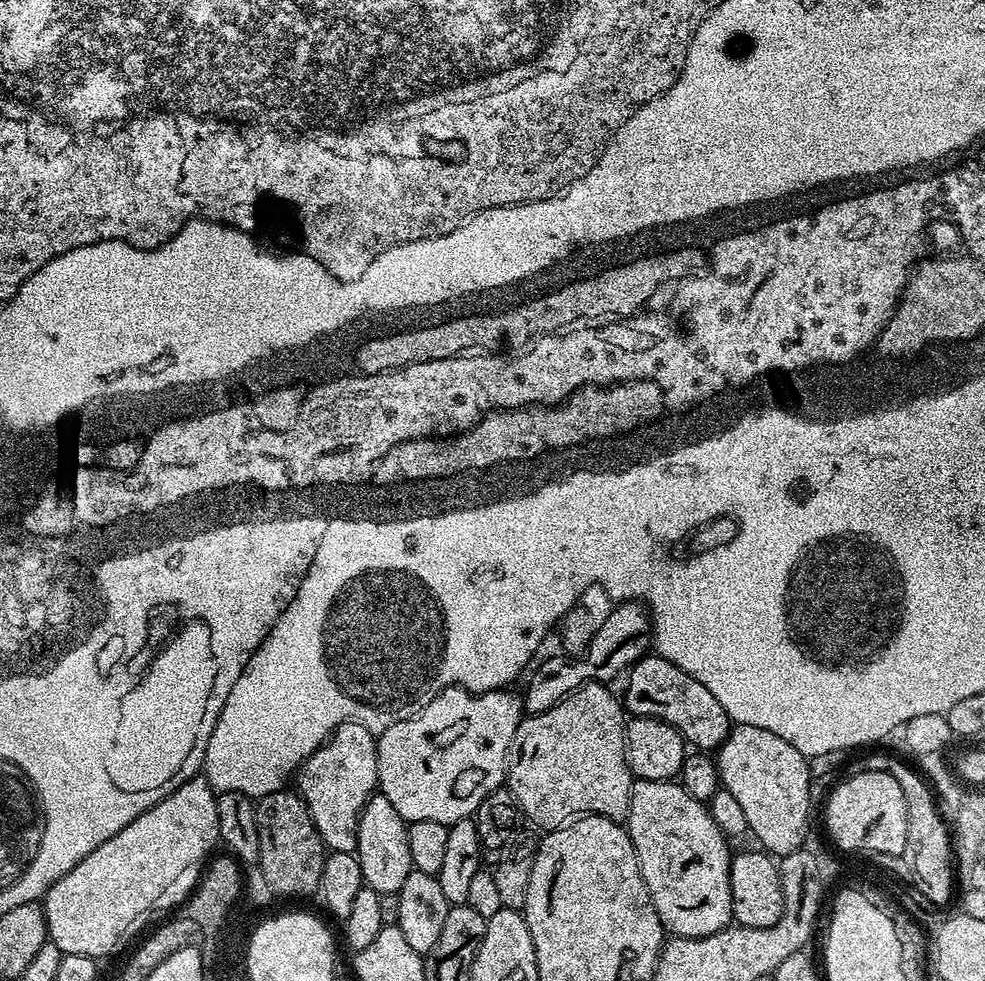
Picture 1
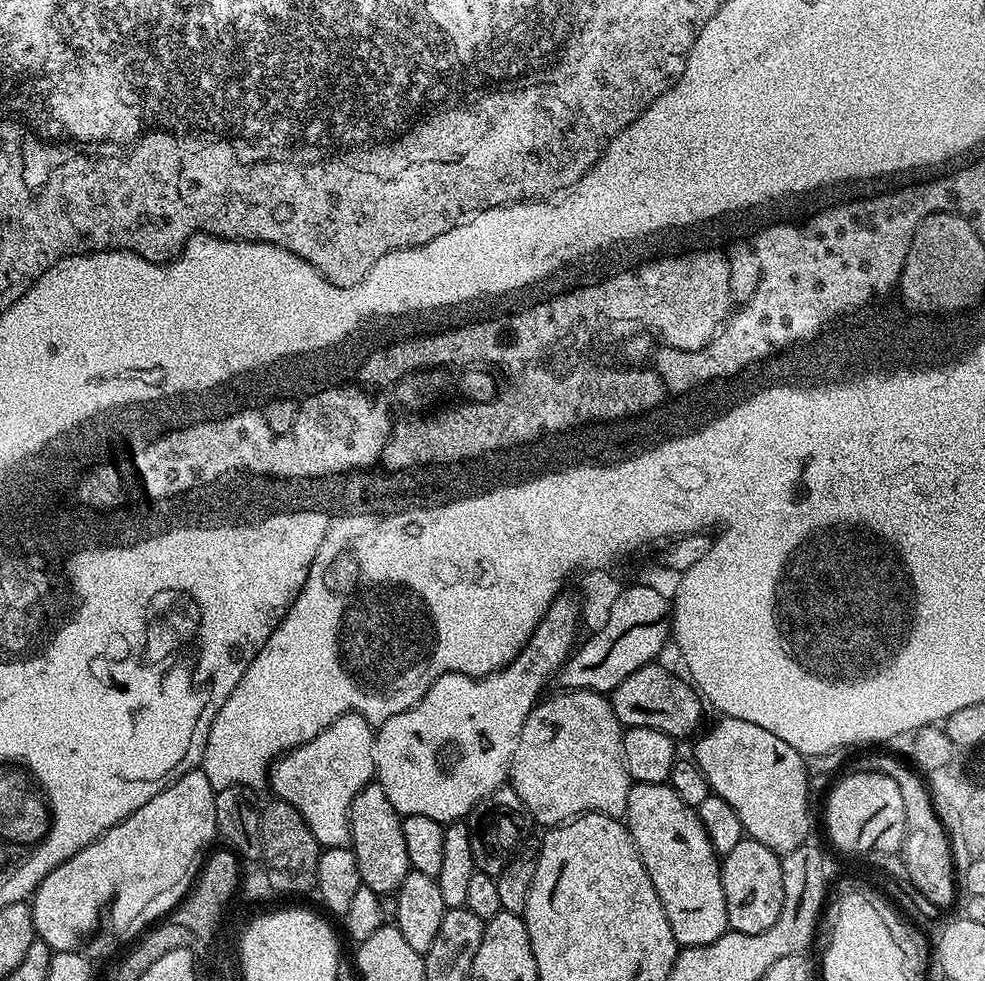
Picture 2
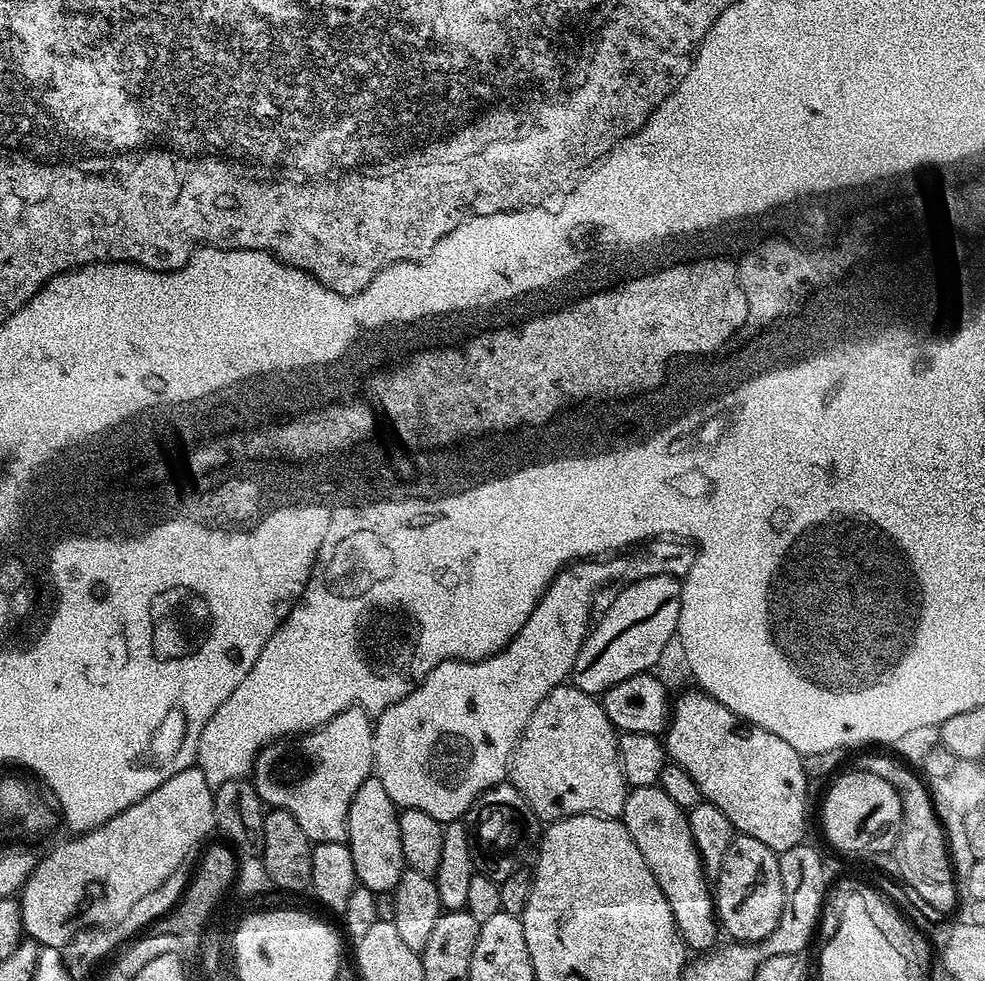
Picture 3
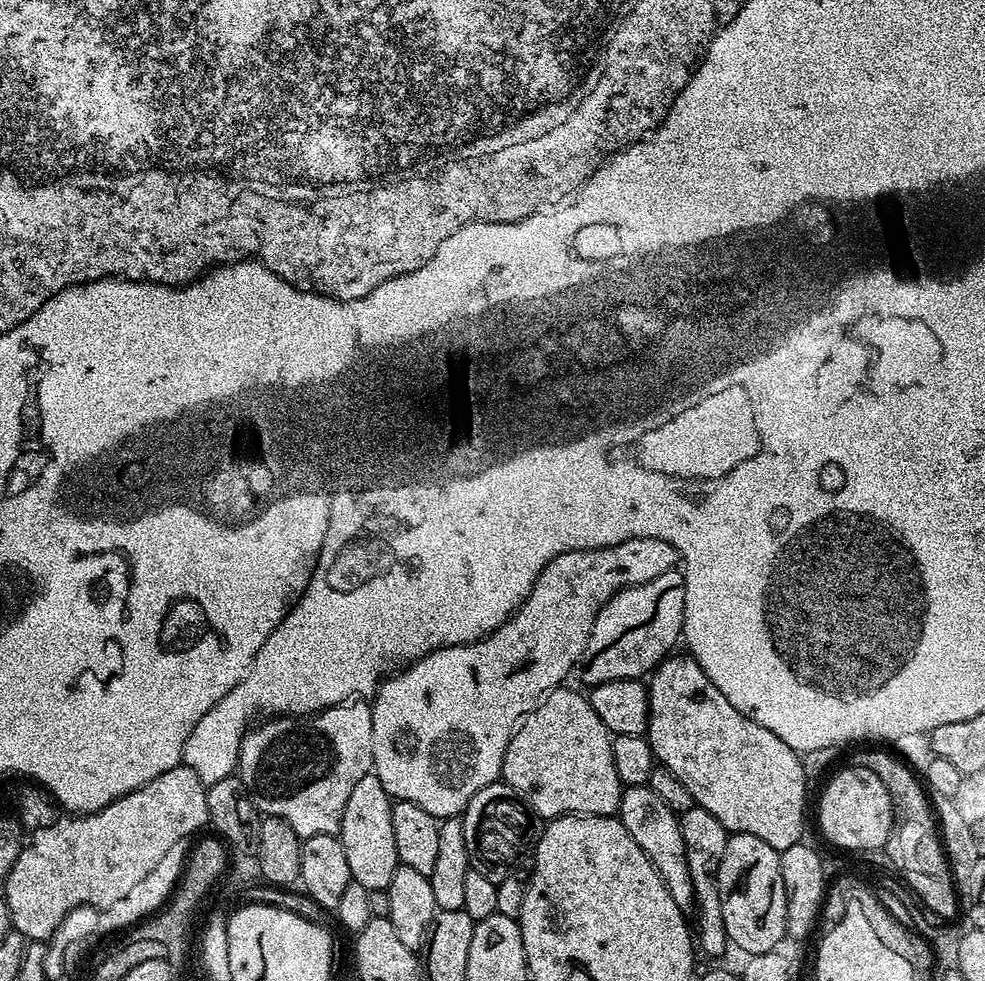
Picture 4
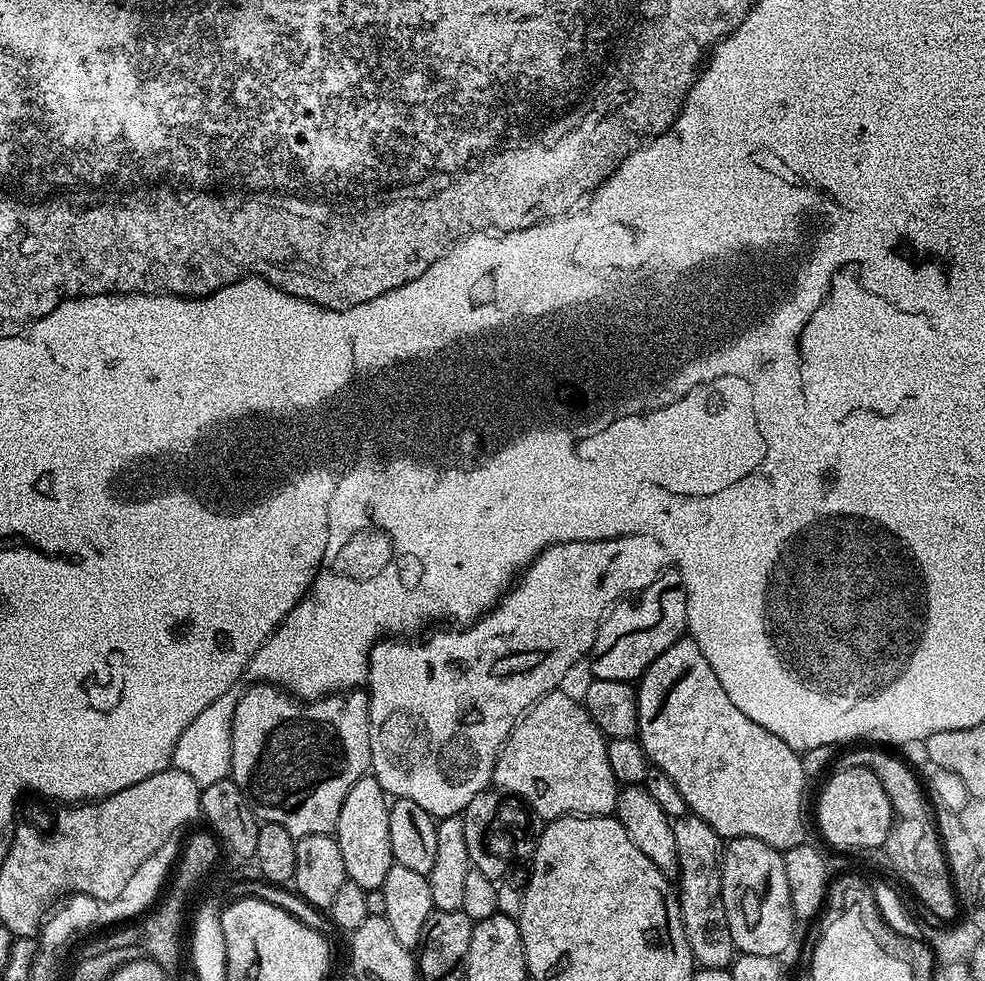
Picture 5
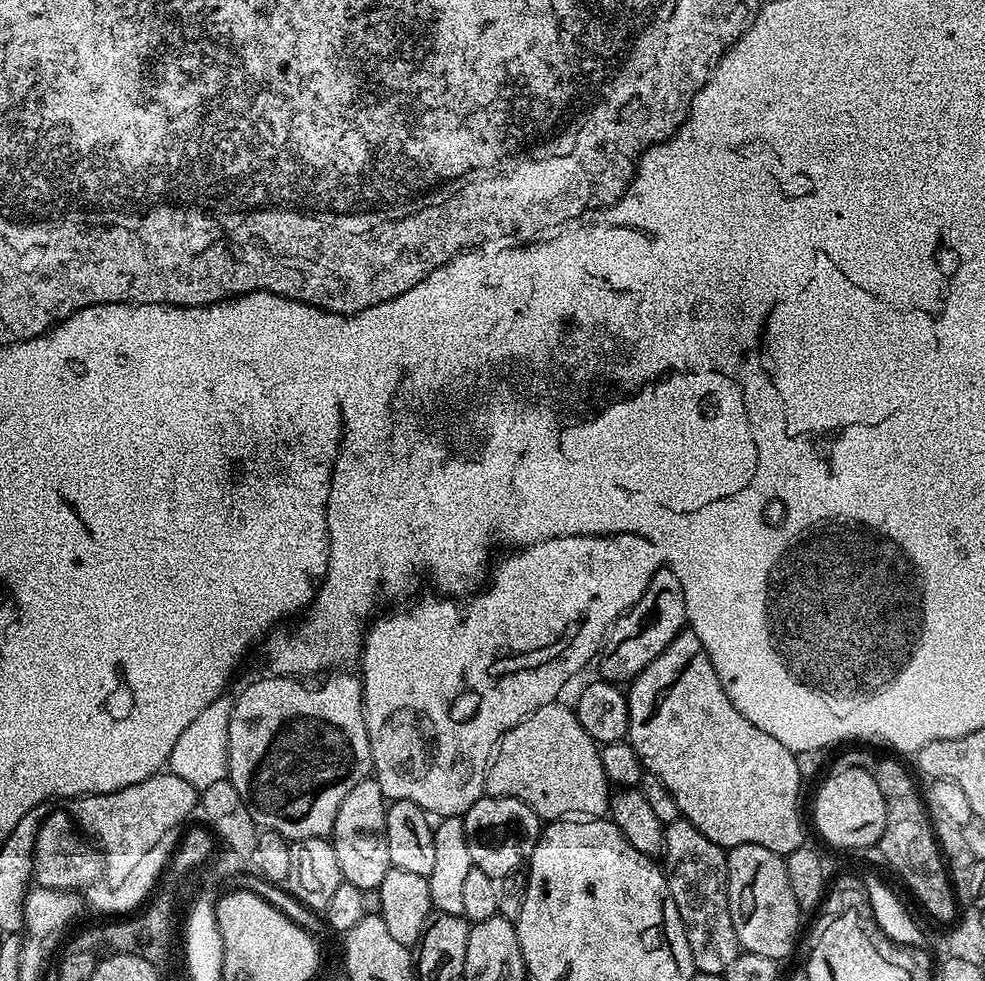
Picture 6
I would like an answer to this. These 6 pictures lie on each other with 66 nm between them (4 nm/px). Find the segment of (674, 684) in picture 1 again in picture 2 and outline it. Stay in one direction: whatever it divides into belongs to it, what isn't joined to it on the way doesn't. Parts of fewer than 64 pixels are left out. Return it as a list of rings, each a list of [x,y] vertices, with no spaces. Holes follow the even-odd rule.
[[[653,662],[634,670],[634,674],[626,678],[626,682],[622,682],[610,693],[612,709],[620,725],[625,729],[662,730],[673,738],[688,736],[696,731],[699,733],[700,723],[704,720],[706,704],[695,687],[687,679],[684,680],[679,680],[674,673],[667,672],[660,662]]]

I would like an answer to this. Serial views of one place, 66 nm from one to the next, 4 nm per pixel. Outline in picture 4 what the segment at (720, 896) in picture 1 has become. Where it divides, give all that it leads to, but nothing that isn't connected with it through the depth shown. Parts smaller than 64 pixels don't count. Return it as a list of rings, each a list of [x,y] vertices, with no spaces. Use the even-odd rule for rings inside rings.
[[[633,784],[621,791],[618,819],[622,822],[622,826],[626,826],[630,838],[638,842],[646,858],[650,858],[662,882],[666,882],[666,890],[670,890],[670,898],[674,898],[674,902],[678,902],[680,908],[691,909],[696,895],[684,857],[684,843],[677,813],[672,812],[670,806],[666,806],[666,802],[662,802],[662,798],[658,798],[658,794],[654,794],[652,788],[642,784]]]

